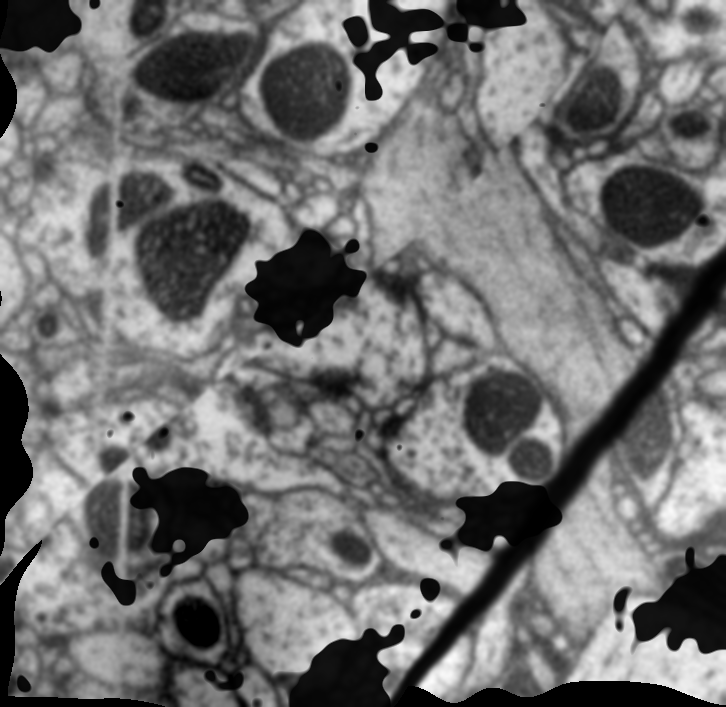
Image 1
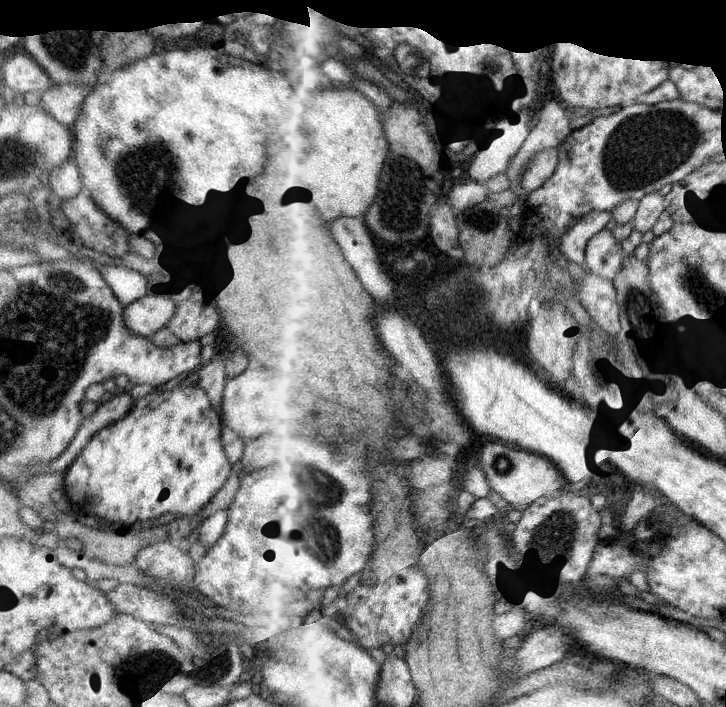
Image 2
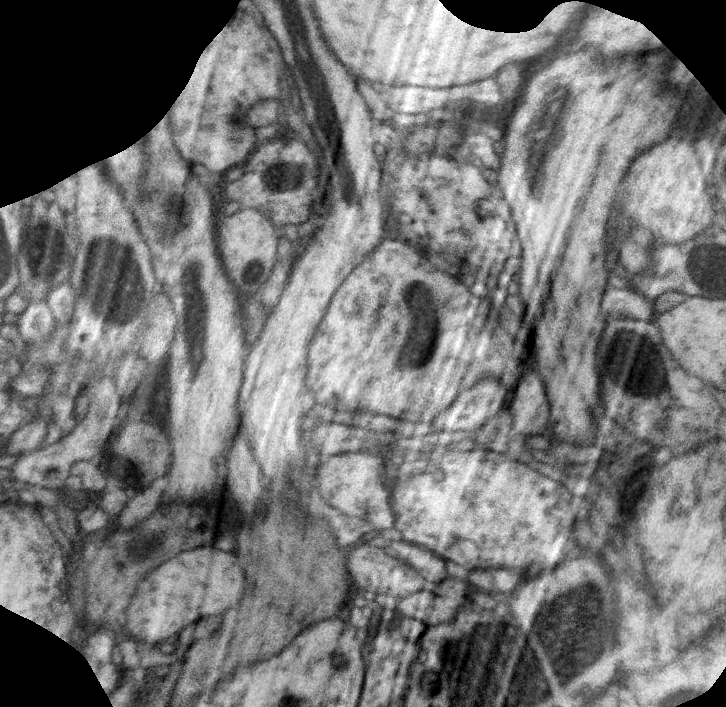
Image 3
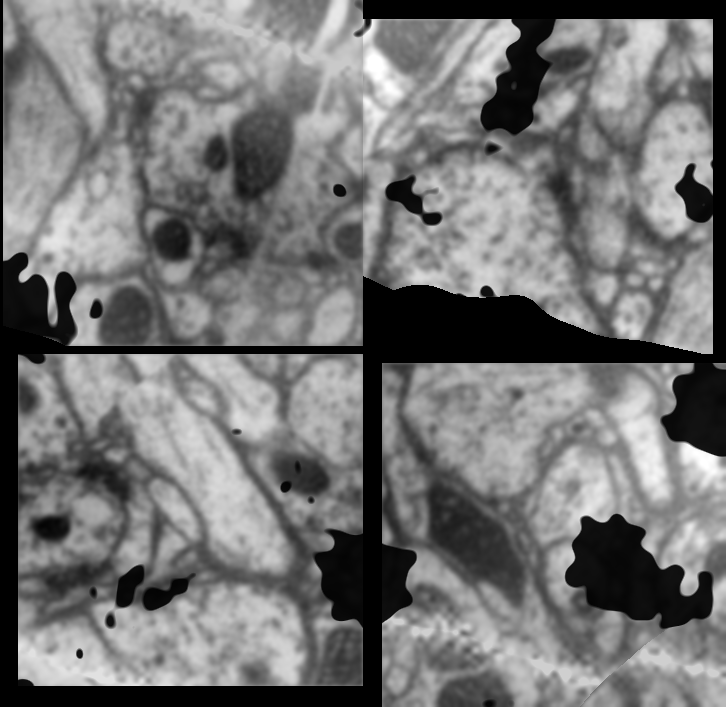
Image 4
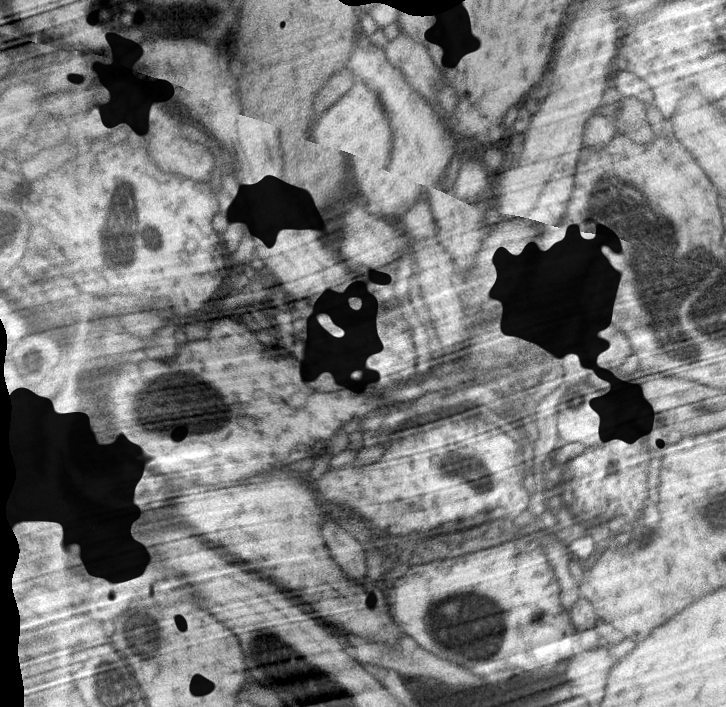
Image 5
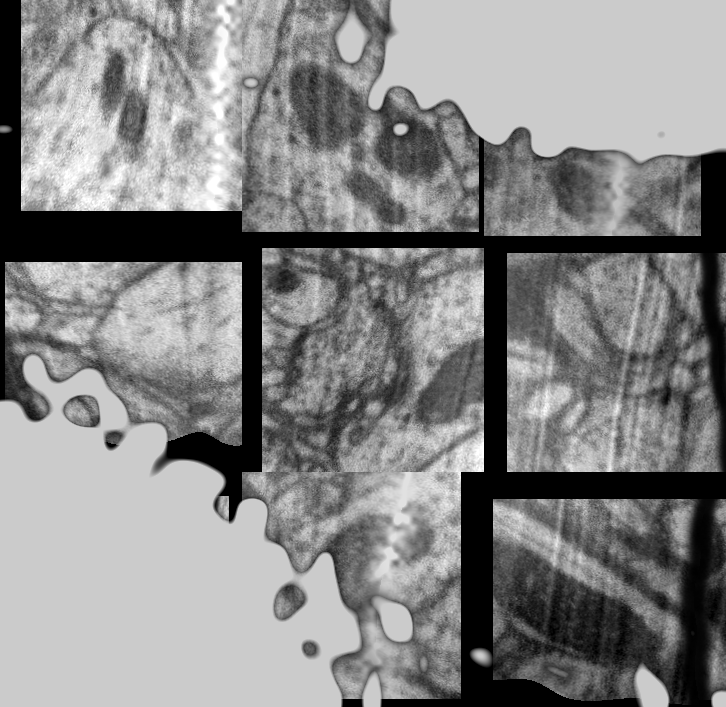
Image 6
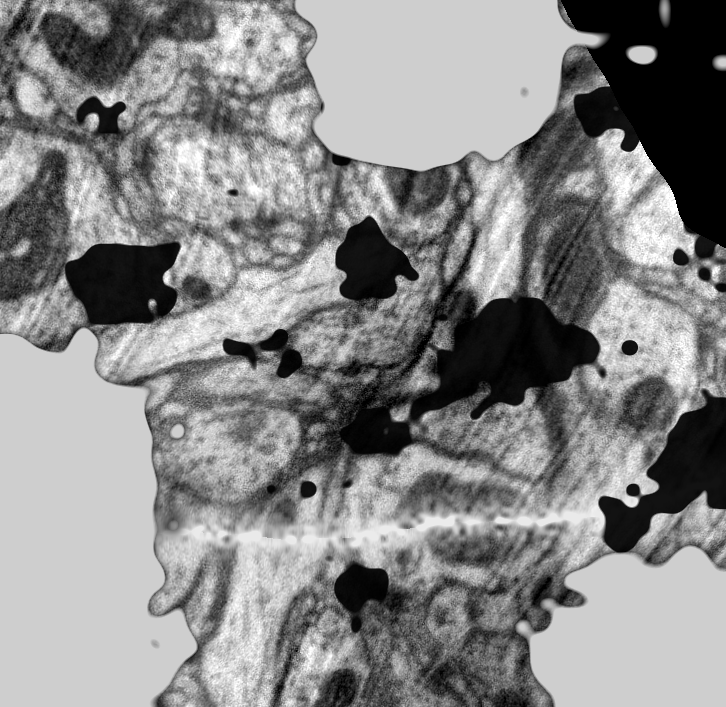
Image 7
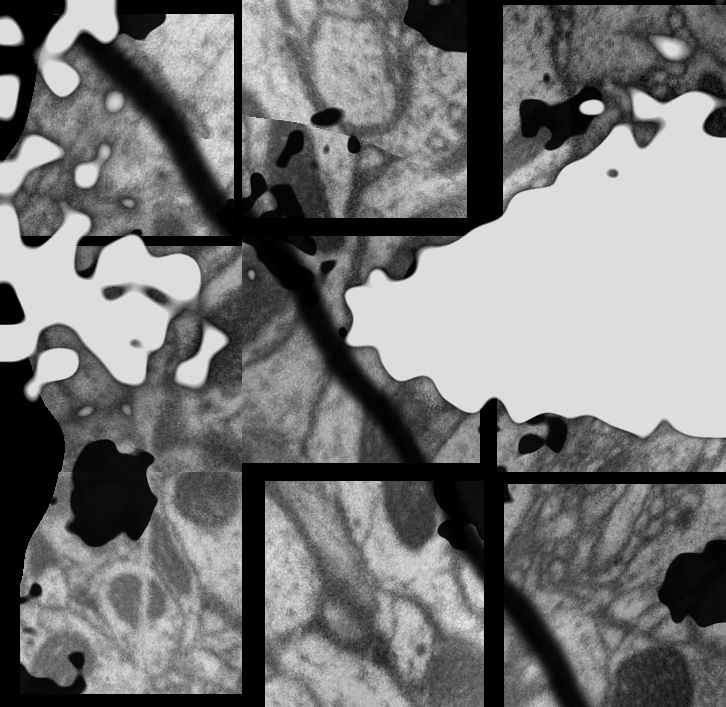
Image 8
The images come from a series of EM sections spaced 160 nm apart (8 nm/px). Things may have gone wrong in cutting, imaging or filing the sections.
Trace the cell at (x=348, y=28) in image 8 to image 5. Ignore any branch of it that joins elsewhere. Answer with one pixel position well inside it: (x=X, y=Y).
(x=353, y=144)

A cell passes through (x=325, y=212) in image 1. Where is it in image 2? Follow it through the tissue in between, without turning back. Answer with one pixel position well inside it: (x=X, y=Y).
(x=147, y=315)

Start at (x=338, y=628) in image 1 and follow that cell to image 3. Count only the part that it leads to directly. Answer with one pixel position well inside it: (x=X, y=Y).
(x=724, y=340)

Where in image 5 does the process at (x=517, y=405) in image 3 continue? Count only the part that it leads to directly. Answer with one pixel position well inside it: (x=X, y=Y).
(x=345, y=550)

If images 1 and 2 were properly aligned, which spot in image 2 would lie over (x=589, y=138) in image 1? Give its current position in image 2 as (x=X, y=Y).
(x=409, y=239)

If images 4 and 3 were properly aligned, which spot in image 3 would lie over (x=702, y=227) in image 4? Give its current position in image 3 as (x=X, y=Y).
(x=204, y=639)

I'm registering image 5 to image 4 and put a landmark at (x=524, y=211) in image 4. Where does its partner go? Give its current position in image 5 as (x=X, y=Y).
(x=494, y=45)

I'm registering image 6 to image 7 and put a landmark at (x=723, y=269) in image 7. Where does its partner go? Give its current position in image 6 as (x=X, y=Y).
(x=659, y=231)

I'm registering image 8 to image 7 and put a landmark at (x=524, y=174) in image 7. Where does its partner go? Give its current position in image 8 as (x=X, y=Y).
(x=458, y=662)

